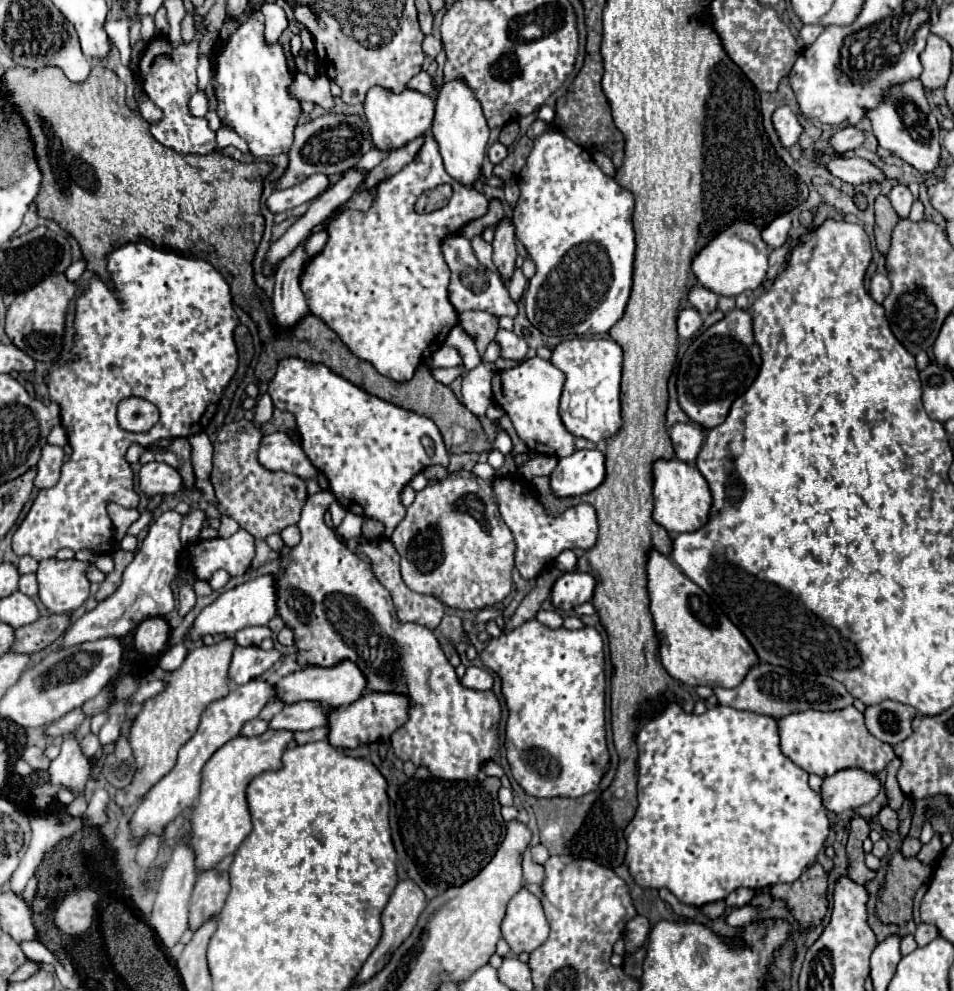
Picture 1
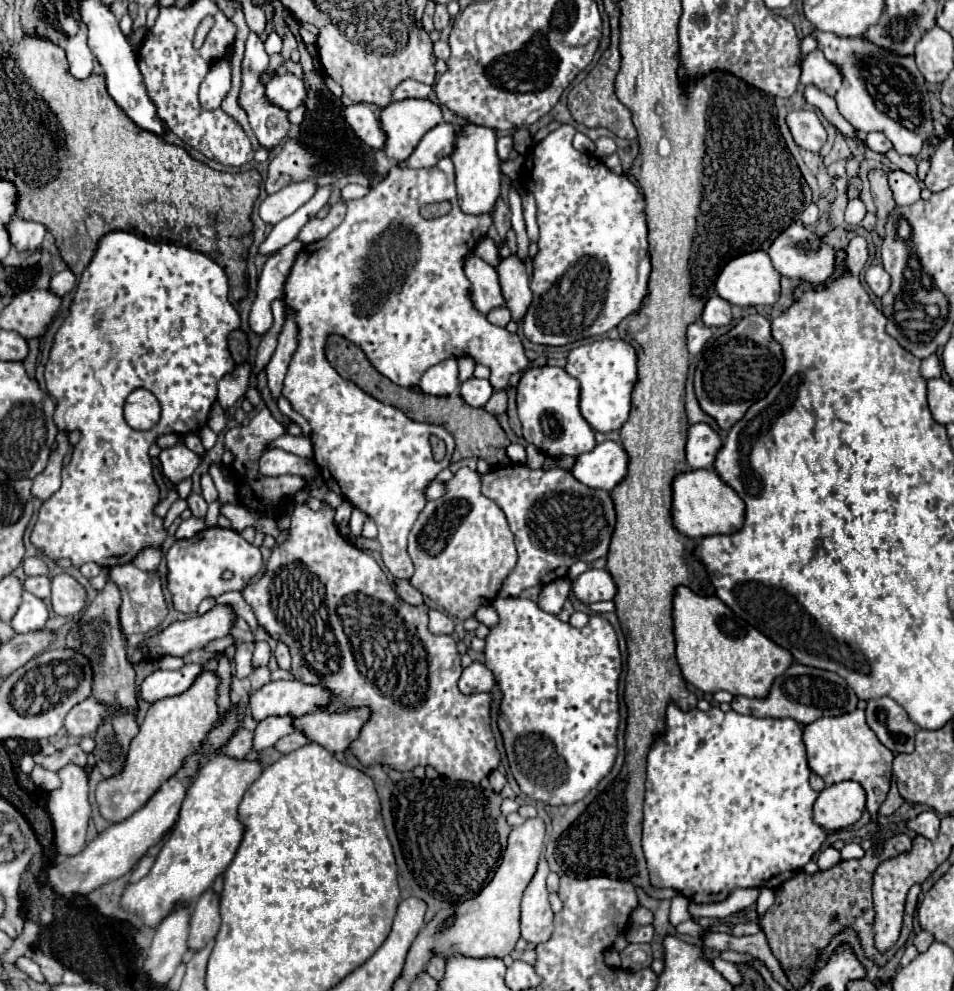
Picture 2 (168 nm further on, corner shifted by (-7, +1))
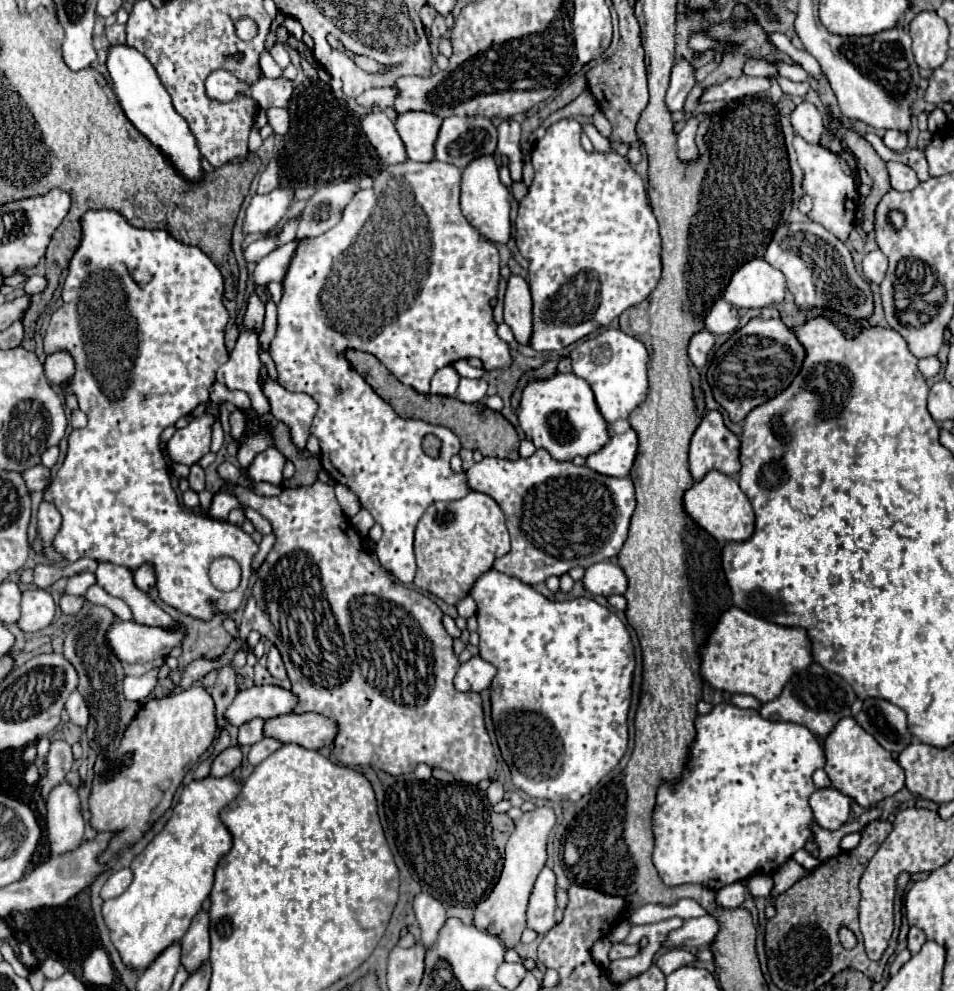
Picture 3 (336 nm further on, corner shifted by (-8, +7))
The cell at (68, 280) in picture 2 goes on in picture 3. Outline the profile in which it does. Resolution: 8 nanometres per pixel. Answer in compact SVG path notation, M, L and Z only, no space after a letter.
M29 276L27 278L27 282L25 282L25 292L31 296L31 294L39 294L39 292L43 292L45 290L45 286L47 286L47 280L43 278L43 276Z

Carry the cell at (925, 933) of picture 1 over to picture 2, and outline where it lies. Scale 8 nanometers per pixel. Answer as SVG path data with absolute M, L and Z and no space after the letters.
M926 930L918 932L916 938L914 938L914 946L918 948L918 952L926 952L932 942L934 942L934 934L932 932L926 932Z

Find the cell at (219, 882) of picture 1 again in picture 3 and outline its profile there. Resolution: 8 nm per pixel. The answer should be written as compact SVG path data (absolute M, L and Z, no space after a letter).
M199 912L187 934L181 938L181 964L193 974L203 962L209 960L209 916L207 912Z

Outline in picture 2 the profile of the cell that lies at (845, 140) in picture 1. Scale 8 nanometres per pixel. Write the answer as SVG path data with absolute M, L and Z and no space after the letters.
M868 132L864 142L870 150L876 150L876 152L888 152L892 148L892 142L888 142L888 138L880 132Z

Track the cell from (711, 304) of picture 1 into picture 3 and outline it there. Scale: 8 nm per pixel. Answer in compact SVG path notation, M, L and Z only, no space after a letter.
M719 298L717 304L713 304L709 316L705 318L705 328L711 334L721 336L721 334L727 334L727 332L737 330L737 326L739 326L737 308L733 308L731 304L725 304L725 300Z

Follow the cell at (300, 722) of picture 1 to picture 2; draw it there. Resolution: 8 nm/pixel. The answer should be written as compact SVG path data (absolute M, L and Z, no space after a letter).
M270 716L266 720L262 720L256 726L256 738L254 738L254 750L262 752L270 746L274 746L282 736L296 732L294 726L296 718L294 716Z

